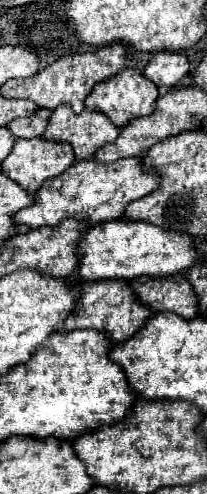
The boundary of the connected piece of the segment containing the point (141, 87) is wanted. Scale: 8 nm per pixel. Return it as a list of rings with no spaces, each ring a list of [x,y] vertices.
[[[124,68],[118,76],[112,76],[112,80],[104,80],[98,88],[94,88],[94,92],[90,92],[90,96],[86,98],[86,108],[106,114],[112,124],[124,128],[134,118],[150,116],[156,110],[154,108],[156,98],[158,98],[158,88],[142,72],[134,68]]]

